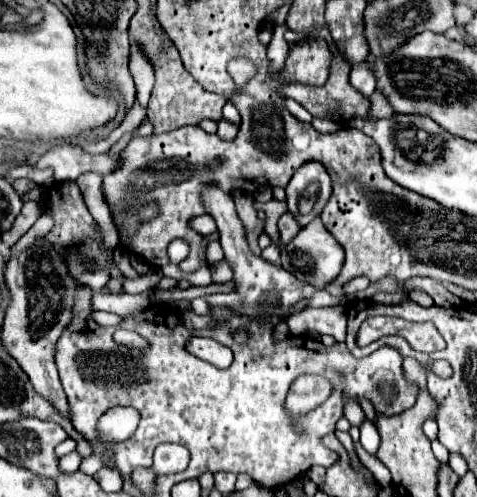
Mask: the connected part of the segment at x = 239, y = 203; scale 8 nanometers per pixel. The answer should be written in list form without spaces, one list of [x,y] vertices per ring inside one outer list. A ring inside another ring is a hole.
[[[237,192],[235,194],[235,206],[237,206],[237,216],[245,228],[247,244],[255,256],[261,256],[261,248],[257,246],[257,238],[263,230],[263,222],[259,222],[257,212],[253,208],[253,198],[247,192]]]

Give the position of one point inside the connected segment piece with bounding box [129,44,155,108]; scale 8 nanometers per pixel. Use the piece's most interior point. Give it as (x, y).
(142, 72)

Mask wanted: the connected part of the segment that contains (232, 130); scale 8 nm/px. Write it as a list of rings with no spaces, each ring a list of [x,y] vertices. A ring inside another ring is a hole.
[[[225,118],[219,120],[219,132],[217,132],[217,134],[219,134],[223,140],[233,140],[233,138],[237,136],[237,132],[239,132],[239,126],[237,126],[237,124],[233,124],[233,122],[225,120]]]

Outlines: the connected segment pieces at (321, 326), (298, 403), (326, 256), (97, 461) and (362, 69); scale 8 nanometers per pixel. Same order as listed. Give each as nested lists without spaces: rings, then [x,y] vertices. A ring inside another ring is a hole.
[[[331,306],[331,308],[305,308],[301,312],[293,312],[287,316],[287,326],[291,334],[305,334],[305,332],[319,332],[329,334],[335,340],[345,340],[347,316],[345,306]]]
[[[303,374],[295,378],[285,400],[287,414],[303,416],[311,412],[313,408],[317,408],[321,402],[325,402],[331,396],[331,390],[333,390],[331,382],[323,376]]]
[[[313,220],[307,224],[285,248],[283,248],[283,268],[291,272],[295,278],[315,286],[315,288],[325,288],[335,276],[339,276],[341,266],[343,266],[343,248],[341,244],[325,230],[321,220]]]
[[[91,454],[89,458],[85,458],[83,462],[81,462],[81,466],[79,466],[79,472],[87,472],[87,474],[95,474],[97,470],[101,470],[105,466],[105,460],[101,458],[101,456],[95,456],[95,454]]]
[[[371,58],[365,64],[359,64],[351,70],[349,82],[355,90],[363,92],[363,96],[367,96],[367,98],[375,92],[375,76],[371,72]]]

